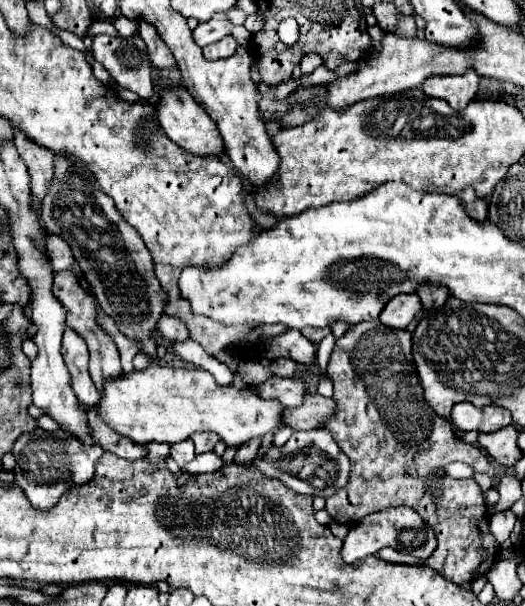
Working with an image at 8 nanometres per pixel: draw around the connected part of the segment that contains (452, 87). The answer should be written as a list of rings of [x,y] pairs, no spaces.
[[[475,69],[463,75],[445,75],[445,77],[429,77],[423,83],[423,91],[429,97],[447,101],[453,109],[461,111],[475,99],[479,89],[479,75]]]

